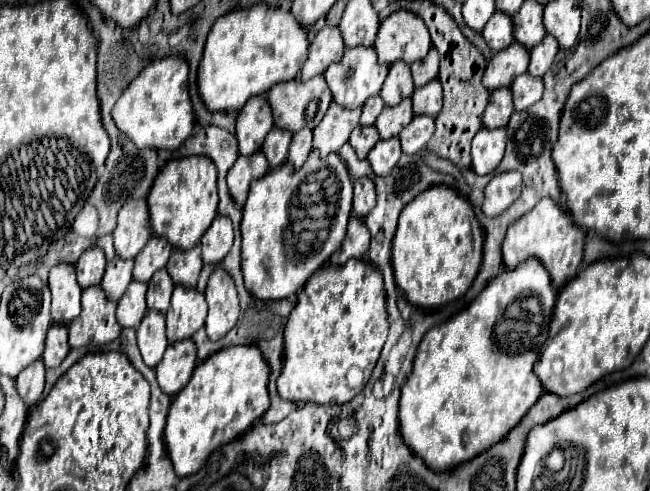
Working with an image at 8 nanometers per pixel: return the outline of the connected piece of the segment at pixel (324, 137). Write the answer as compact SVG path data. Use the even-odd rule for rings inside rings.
M330 104L326 116L322 122L314 128L314 140L312 148L320 154L320 158L326 158L332 152L338 152L346 142L350 132L360 124L360 108L348 110L338 104Z

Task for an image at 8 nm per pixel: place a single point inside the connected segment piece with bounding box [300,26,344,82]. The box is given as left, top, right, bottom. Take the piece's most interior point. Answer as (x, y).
(328, 46)

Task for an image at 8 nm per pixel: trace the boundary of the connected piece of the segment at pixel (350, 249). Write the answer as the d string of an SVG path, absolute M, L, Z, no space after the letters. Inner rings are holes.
M352 214L352 218L348 220L348 234L346 234L344 242L340 244L340 250L336 250L332 254L330 262L342 266L350 258L362 258L368 250L368 242L370 242L368 228L364 226L364 222L358 216Z

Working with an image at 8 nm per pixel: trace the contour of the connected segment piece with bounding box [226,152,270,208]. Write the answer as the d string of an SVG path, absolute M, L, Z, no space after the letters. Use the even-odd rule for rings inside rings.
M256 152L252 156L238 156L236 164L232 166L232 170L228 172L228 188L230 188L230 196L234 198L236 206L242 208L246 198L248 198L248 190L250 184L258 178L262 178L266 172L270 170L266 158L262 152Z

